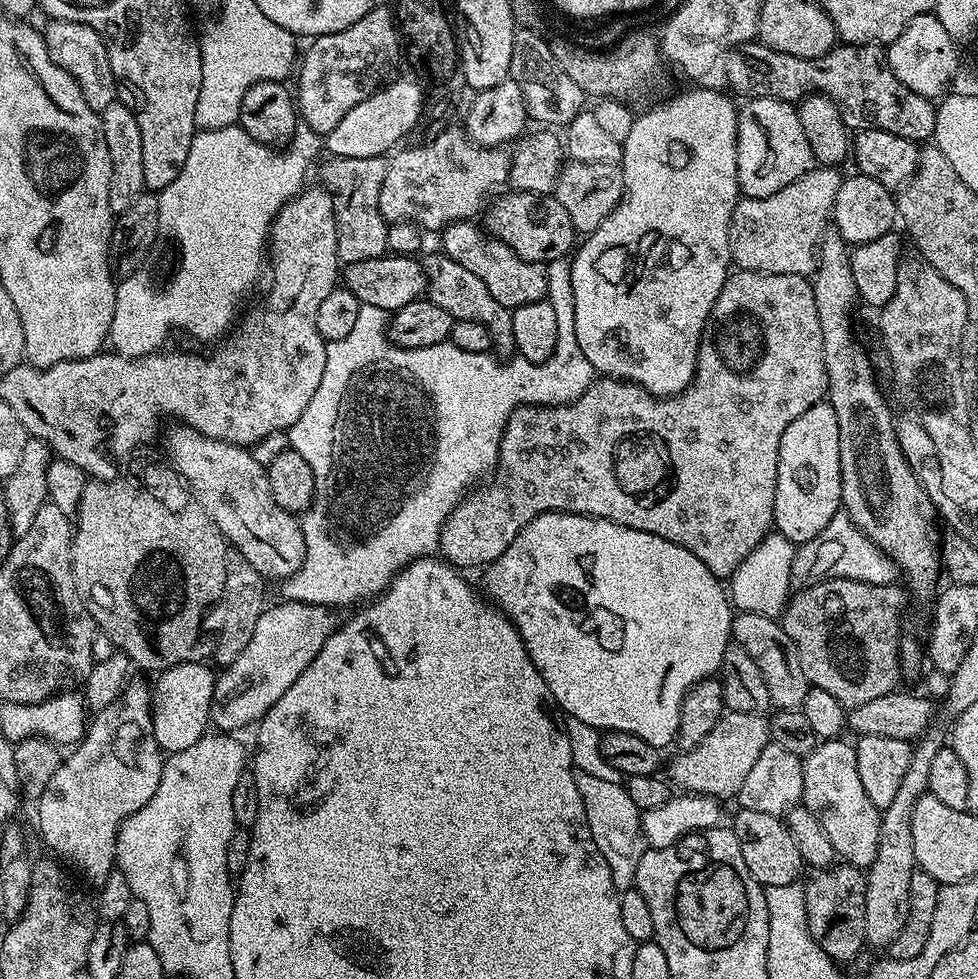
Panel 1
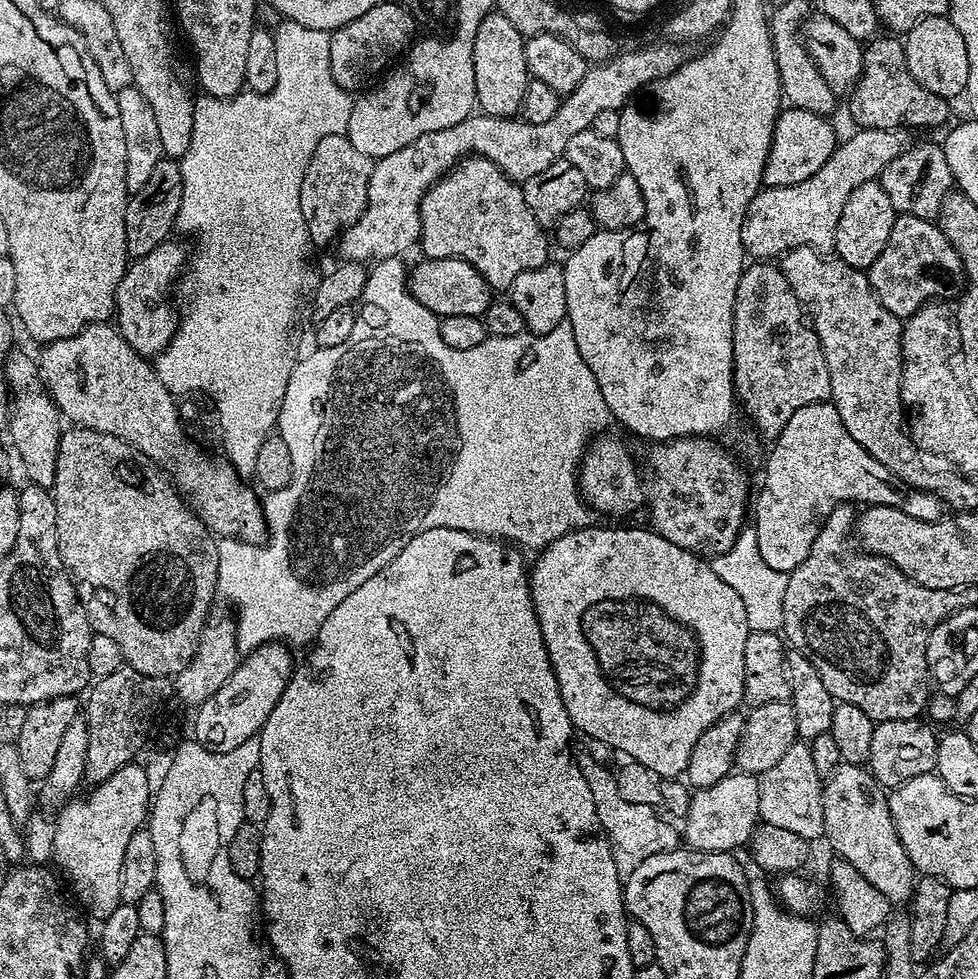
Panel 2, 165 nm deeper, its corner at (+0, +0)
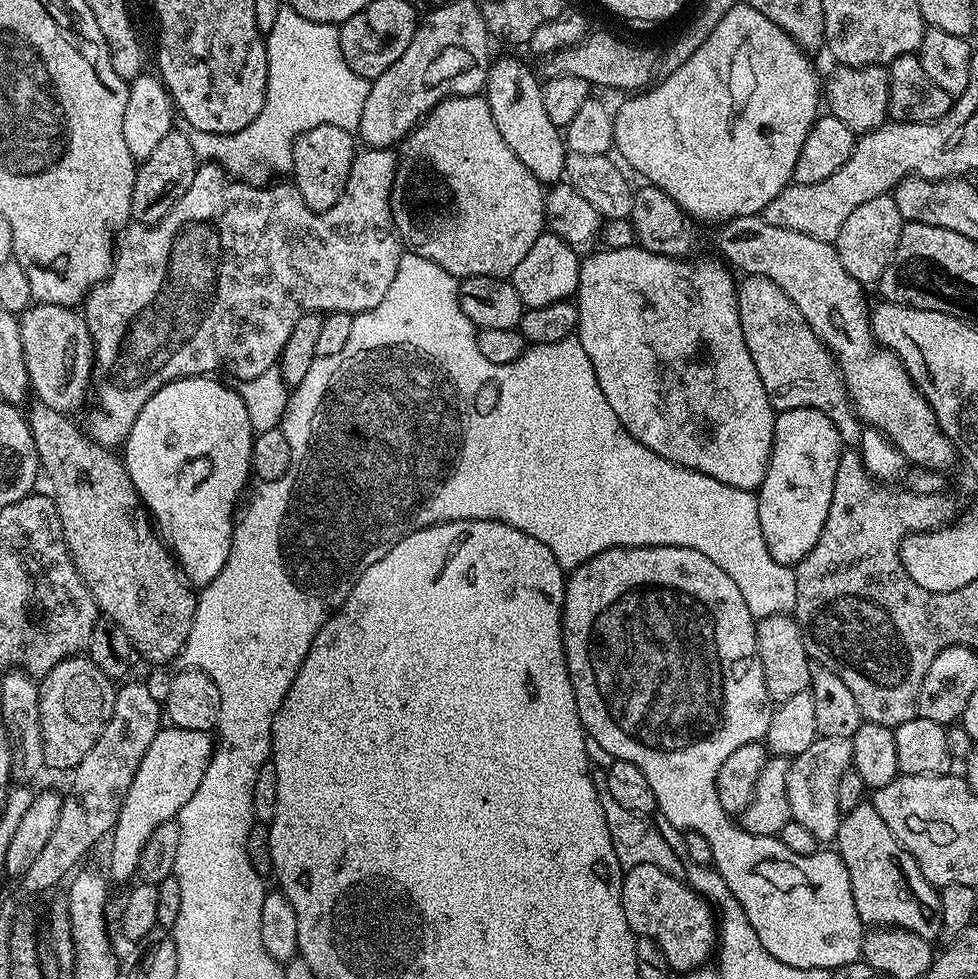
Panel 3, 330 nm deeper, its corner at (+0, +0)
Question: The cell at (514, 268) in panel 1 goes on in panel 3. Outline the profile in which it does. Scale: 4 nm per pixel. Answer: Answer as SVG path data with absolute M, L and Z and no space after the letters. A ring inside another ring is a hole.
M483 95L451 96L443 100L398 145L391 198L396 232L407 251L442 266L451 276L511 277L518 262L526 258L530 246L546 230L545 199L540 181L518 162L518 154L506 146L506 138L498 131Z

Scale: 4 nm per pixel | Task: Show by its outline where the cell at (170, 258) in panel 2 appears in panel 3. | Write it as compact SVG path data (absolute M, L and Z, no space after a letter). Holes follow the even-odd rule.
M365 147L357 151L350 178L342 198L330 206L325 212L315 212L302 202L302 194L298 194L295 183L272 184L269 188L260 188L256 182L232 182L224 184L226 173L215 162L204 162L197 167L194 182L190 182L190 190L174 202L170 214L156 224L129 223L116 238L112 257L112 273L88 293L82 304L82 315L88 333L92 339L92 358L94 361L94 400L100 405L88 416L86 432L96 443L113 450L123 445L124 439L134 426L134 418L146 406L146 402L162 386L183 376L203 376L216 374L220 367L233 372L237 381L257 379L259 375L273 371L280 359L280 352L286 346L294 324L307 312L327 314L330 312L365 312L374 310L382 298L386 298L386 290L390 290L390 282L394 282L394 274L398 274L398 262L402 255L402 241L396 232L396 224L392 221L392 187L396 177L397 153L392 148Z

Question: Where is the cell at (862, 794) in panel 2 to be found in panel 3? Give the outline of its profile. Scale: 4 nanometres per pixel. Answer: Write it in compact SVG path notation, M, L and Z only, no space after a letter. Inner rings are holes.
M870 802L854 806L854 810L840 817L838 834L834 841L835 851L840 853L842 862L850 874L850 886L854 894L854 906L858 906L860 921L866 926L883 926L910 930L922 938L935 941L942 930L942 906L940 893L922 874L918 862L904 849L902 842L894 838L890 826L882 822L882 814Z

